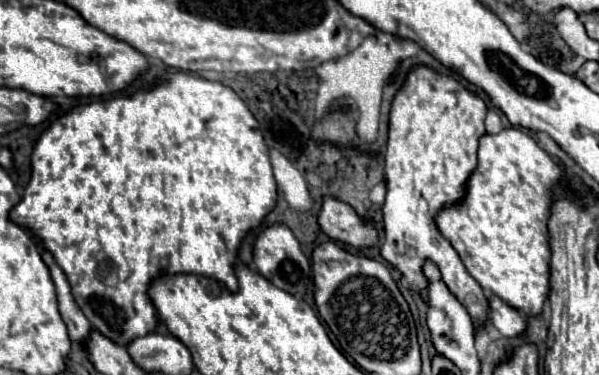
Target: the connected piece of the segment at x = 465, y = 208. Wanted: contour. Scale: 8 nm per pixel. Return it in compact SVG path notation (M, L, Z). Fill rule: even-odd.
M506 128L498 134L486 134L480 138L478 166L468 180L468 190L458 206L444 208L436 222L460 254L470 276L492 296L498 296L508 306L522 310L526 316L538 316L544 300L550 292L550 236L548 218L554 202L552 184L564 180L564 170L530 138L518 128Z

